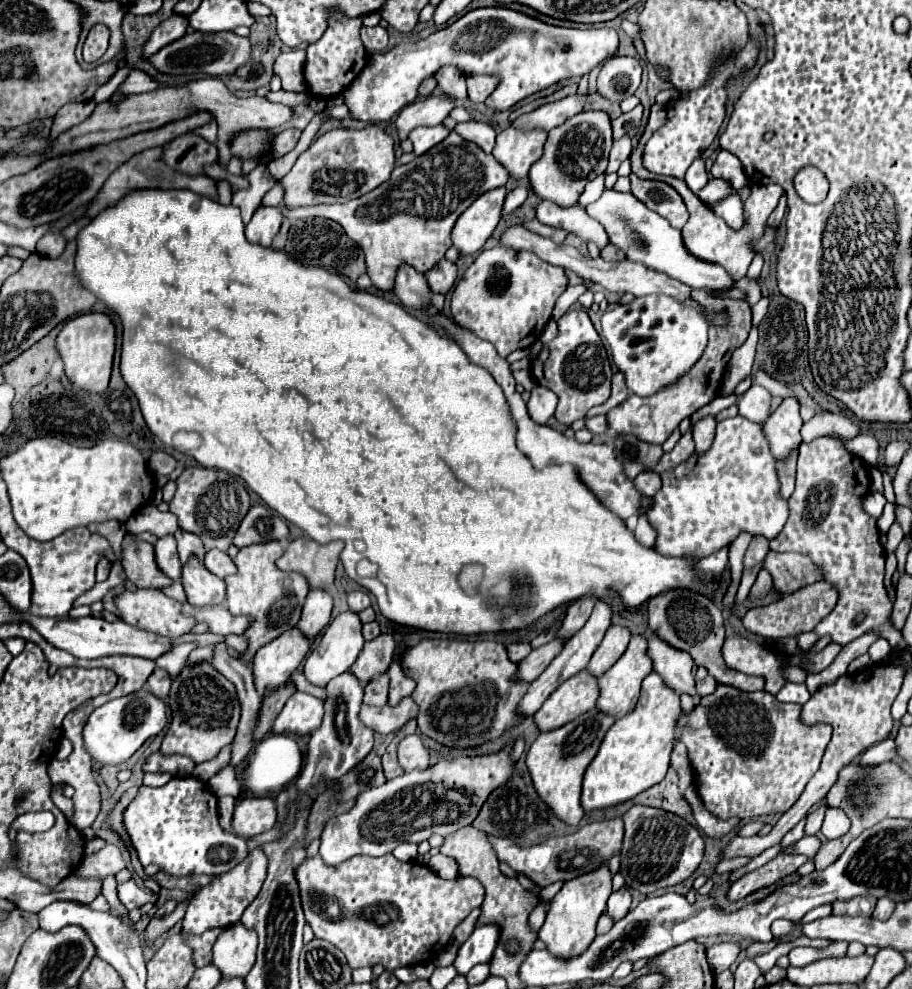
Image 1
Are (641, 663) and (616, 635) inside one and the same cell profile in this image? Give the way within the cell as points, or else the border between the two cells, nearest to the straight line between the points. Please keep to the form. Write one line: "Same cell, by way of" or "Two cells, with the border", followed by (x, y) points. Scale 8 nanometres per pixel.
Two cells, with the border (598, 679), (625, 653), (632, 635)

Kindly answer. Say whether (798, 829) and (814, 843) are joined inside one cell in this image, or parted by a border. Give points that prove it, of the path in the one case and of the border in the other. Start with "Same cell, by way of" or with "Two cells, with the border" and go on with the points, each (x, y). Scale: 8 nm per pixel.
Two cells, with the border (784, 848), (793, 846), (793, 844), (799, 842), (799, 840), (801, 840), (801, 838), (803, 838), (803, 836), (806, 835)

